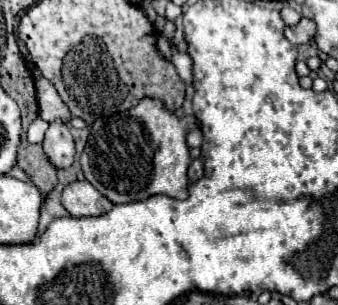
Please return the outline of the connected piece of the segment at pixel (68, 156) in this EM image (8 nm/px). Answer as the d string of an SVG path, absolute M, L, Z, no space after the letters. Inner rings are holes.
M62 121L50 123L50 129L44 137L44 153L48 155L48 161L56 169L68 169L74 161L74 139L70 135L70 129Z

